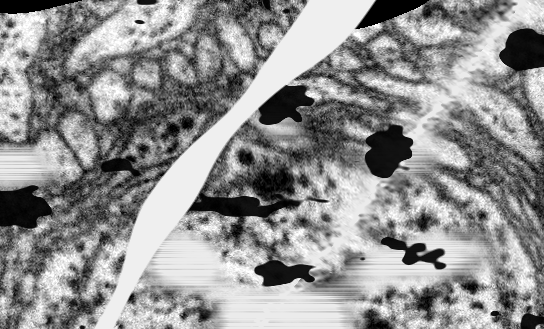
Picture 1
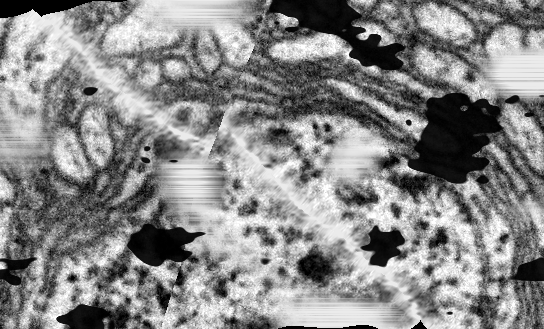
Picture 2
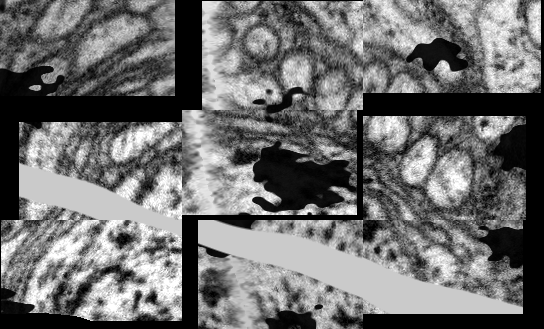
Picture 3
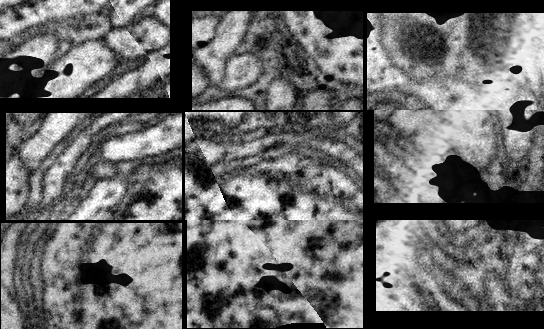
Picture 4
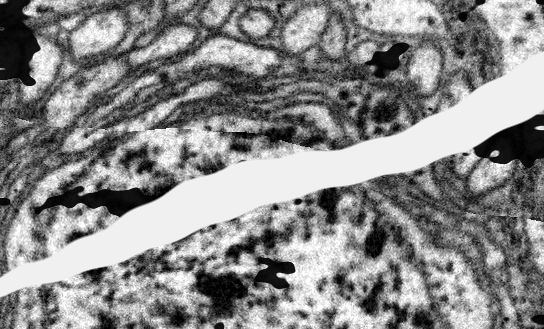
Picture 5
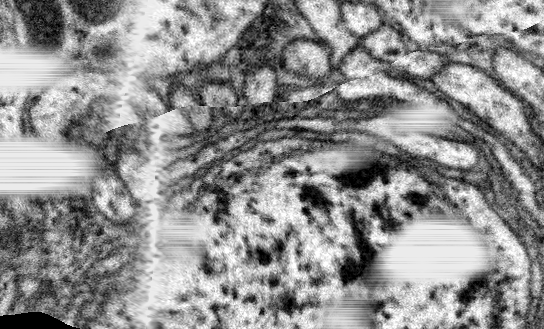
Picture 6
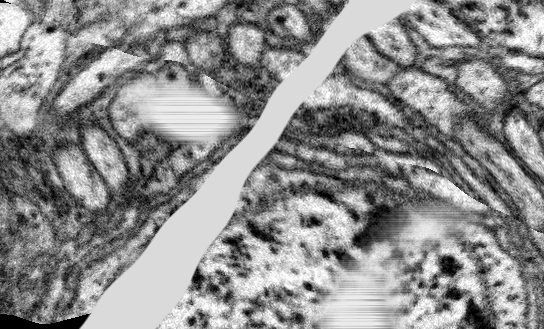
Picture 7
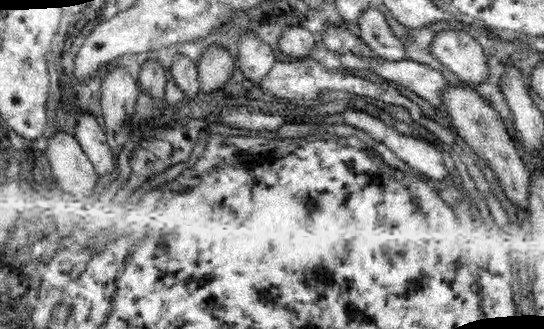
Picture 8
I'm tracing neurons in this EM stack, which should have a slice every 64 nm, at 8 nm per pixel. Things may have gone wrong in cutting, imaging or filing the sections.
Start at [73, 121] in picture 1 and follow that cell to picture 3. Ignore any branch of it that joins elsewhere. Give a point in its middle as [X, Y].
[417, 160]

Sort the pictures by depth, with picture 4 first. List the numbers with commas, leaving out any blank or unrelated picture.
4, 6, 7, 3, 8, 1, 5, 2

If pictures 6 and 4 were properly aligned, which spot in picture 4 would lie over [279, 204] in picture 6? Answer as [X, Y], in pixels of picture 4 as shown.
[297, 229]

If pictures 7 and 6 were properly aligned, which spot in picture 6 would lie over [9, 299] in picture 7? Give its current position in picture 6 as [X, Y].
[24, 298]

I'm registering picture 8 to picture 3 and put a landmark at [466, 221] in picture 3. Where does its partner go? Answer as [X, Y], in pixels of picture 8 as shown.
[76, 231]

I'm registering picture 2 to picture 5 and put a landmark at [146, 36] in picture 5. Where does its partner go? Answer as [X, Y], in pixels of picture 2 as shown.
[402, 33]

